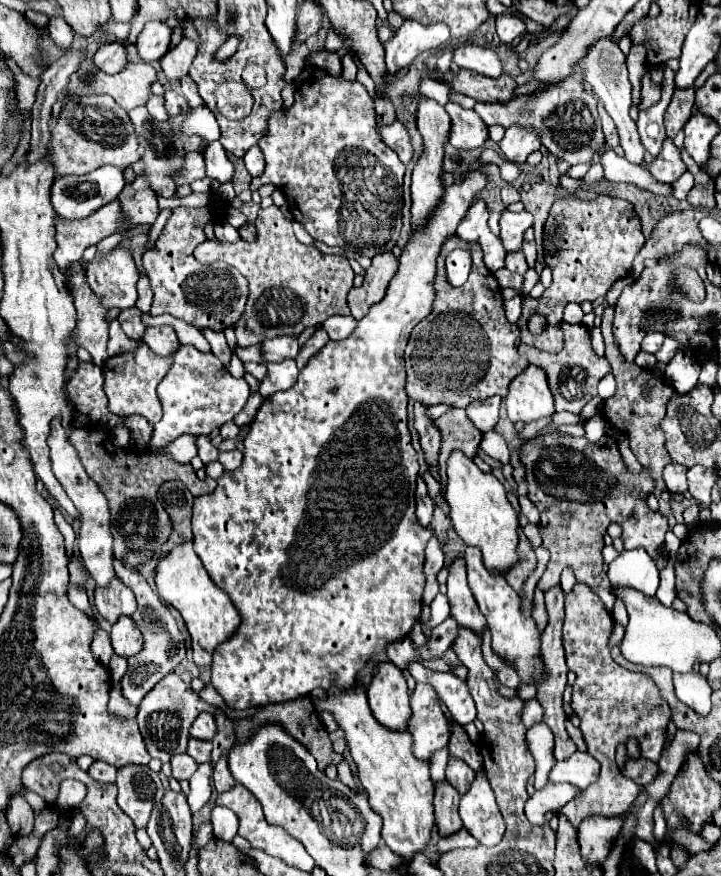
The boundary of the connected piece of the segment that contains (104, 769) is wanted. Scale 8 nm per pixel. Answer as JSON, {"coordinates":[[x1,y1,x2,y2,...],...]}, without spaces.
{"coordinates":[[94,762,88,770,88,774,94,778,94,780,100,780,100,782,114,782,116,780,116,768,106,764,106,762]]}

